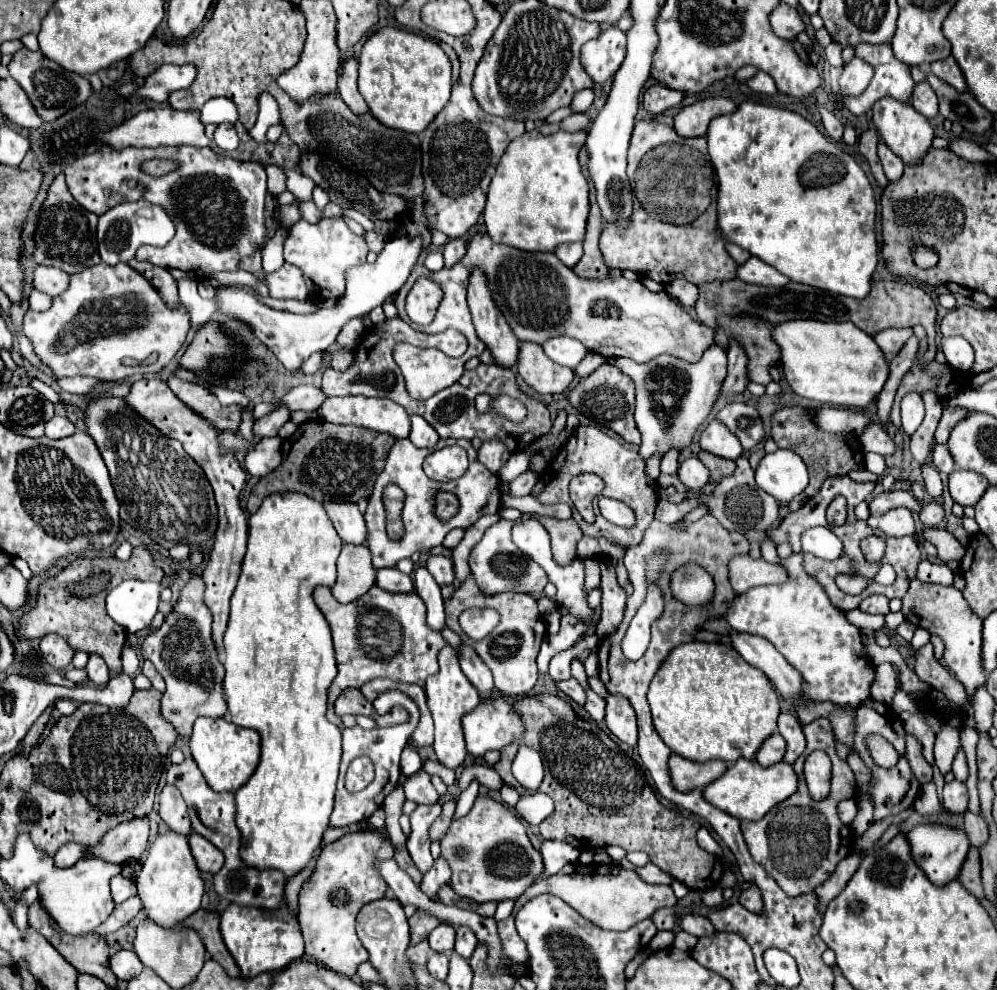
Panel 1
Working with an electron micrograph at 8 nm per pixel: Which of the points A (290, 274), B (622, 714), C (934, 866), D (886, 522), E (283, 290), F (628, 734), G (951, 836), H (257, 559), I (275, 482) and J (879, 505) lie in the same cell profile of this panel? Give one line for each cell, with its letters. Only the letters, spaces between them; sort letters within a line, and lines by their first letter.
A E
B F
C G
D
H
I
J

